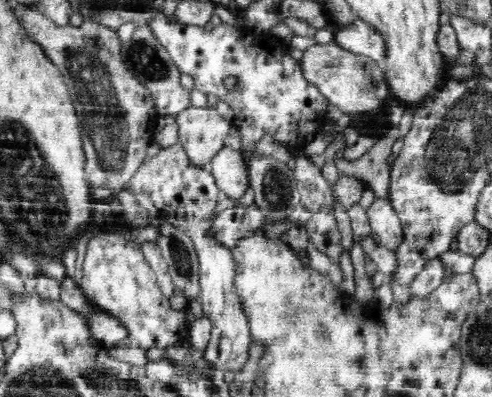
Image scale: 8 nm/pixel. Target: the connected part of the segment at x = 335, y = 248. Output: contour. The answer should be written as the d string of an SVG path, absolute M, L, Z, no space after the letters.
M321 210L305 224L305 229L308 242L311 242L319 252L329 256L333 263L341 262L344 246L334 214L329 210Z

